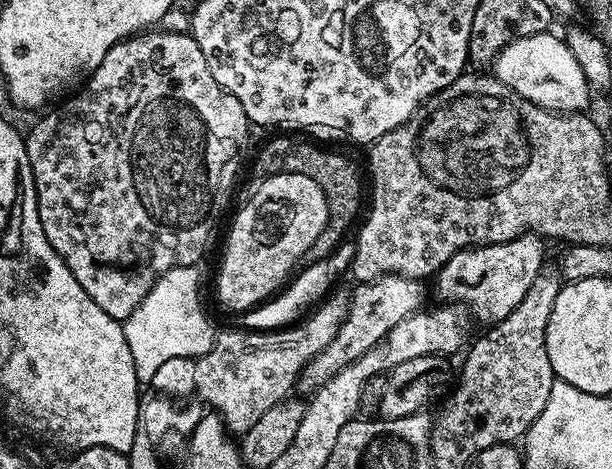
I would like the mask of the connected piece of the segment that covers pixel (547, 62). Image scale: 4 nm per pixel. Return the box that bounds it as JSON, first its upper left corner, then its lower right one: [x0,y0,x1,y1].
[494,31,590,113]

